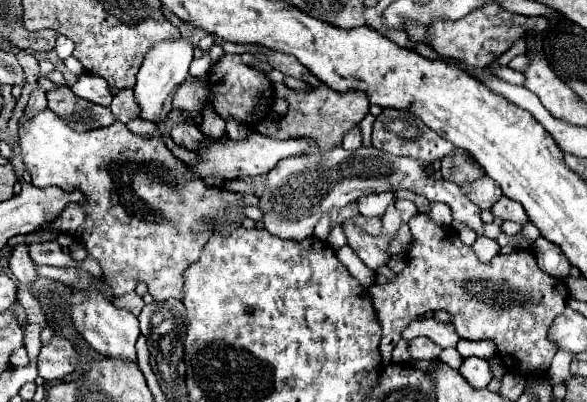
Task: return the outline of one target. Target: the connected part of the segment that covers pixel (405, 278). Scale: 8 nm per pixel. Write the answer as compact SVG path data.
M424 214L410 218L408 226L414 240L408 250L406 268L396 280L370 286L370 296L382 328L378 346L382 362L390 364L390 354L408 322L426 312L446 310L460 338L494 340L504 366L512 374L542 374L558 352L558 344L548 340L548 332L554 318L566 308L568 288L564 280L542 272L530 250L498 254L482 264L470 246L460 242L454 228L438 226Z

